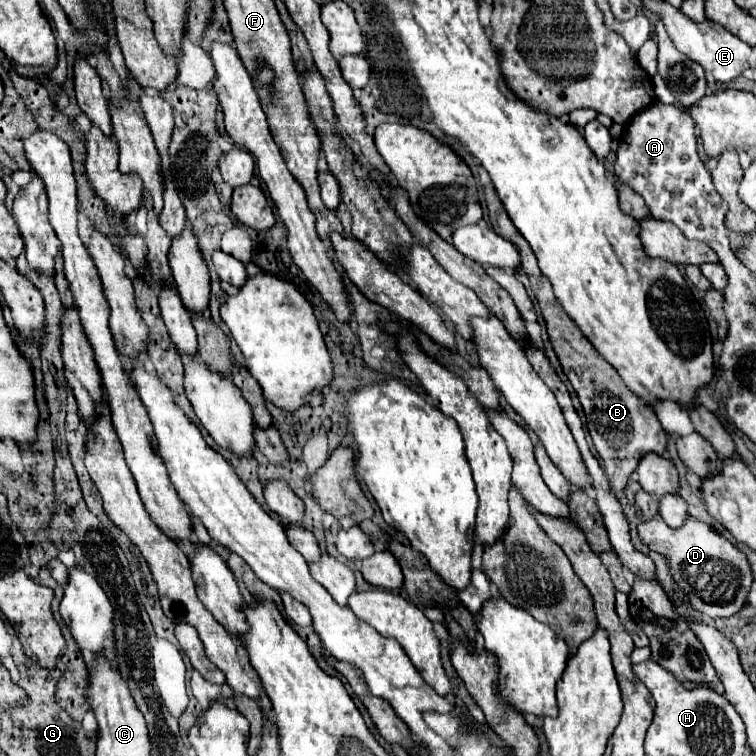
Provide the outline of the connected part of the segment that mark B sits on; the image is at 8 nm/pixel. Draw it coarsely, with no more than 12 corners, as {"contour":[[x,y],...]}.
{"contour":[[558,304],[538,306],[586,414],[612,494],[664,454],[652,406],[628,390]]}

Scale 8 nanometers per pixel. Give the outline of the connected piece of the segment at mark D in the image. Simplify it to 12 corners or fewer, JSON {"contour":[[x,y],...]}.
{"contour":[[700,520],[638,524],[694,610],[740,612],[746,556]]}

